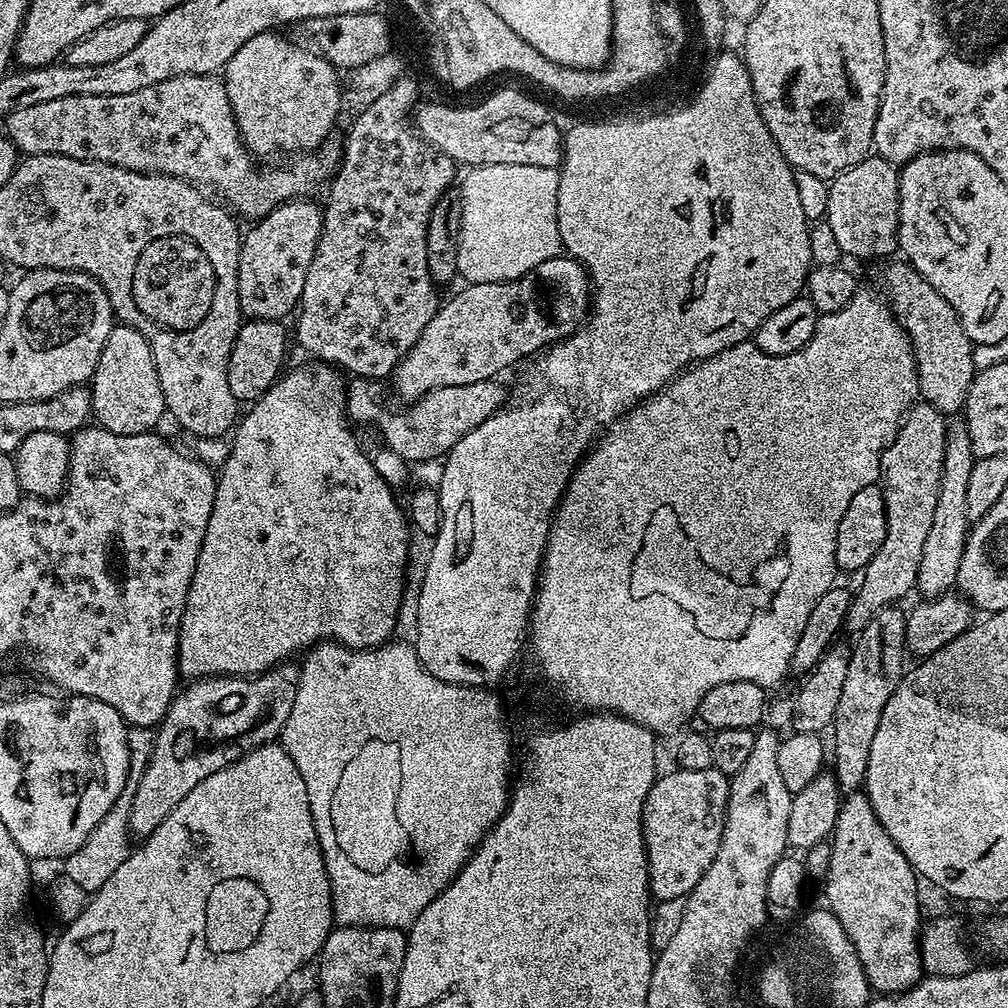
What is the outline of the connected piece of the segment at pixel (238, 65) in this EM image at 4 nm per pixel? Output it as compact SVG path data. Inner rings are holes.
M273 30L250 38L250 42L246 42L246 46L242 46L238 54L234 54L234 58L230 58L230 62L222 69L222 79L240 131L240 139L256 158L272 156L275 152L307 154L319 148L333 135L332 127L340 112L341 73L326 58L309 52L307 48L301 48L295 39L287 40L280 34Z

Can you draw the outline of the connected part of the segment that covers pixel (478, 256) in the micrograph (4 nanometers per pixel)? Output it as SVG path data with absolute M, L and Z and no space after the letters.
M481 164L467 169L468 177L458 188L462 198L462 230L458 246L458 273L470 284L516 280L534 270L538 262L561 255L558 234L557 169L542 166L514 166L513 164Z

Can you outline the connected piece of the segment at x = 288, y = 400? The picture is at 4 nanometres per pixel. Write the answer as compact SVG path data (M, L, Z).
M308 362L301 368L285 371L276 383L251 405L248 413L235 425L230 443L232 449L224 464L219 465L216 477L216 501L206 522L206 538L190 582L186 610L180 623L178 642L178 672L181 677L205 676L258 676L269 668L291 661L307 653L314 644L335 641L348 648L379 648L393 639L396 619L400 616L400 603L404 600L404 571L408 568L408 532L410 520L405 509L396 501L393 485L385 482L372 465L372 456L360 449L351 432L346 411L346 380L333 365Z

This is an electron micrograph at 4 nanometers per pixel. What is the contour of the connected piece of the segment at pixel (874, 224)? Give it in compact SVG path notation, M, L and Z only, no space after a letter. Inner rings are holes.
M870 154L862 162L832 177L826 222L834 230L841 253L856 260L876 260L897 251L900 225L900 174L897 165Z

